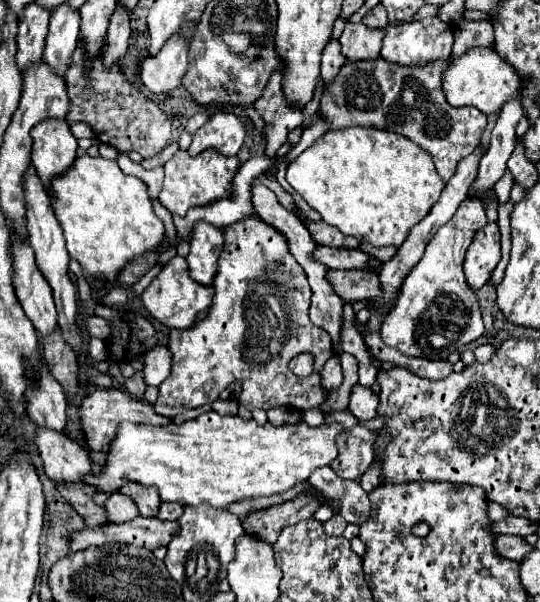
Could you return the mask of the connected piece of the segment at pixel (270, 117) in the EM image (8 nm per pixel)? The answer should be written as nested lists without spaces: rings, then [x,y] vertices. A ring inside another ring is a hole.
[[[279,68],[273,72],[269,80],[269,88],[253,102],[253,108],[261,114],[265,128],[265,156],[275,158],[277,150],[287,142],[287,134],[293,128],[299,128],[303,122],[303,112],[291,112],[287,104],[283,104],[283,92],[279,92]]]

